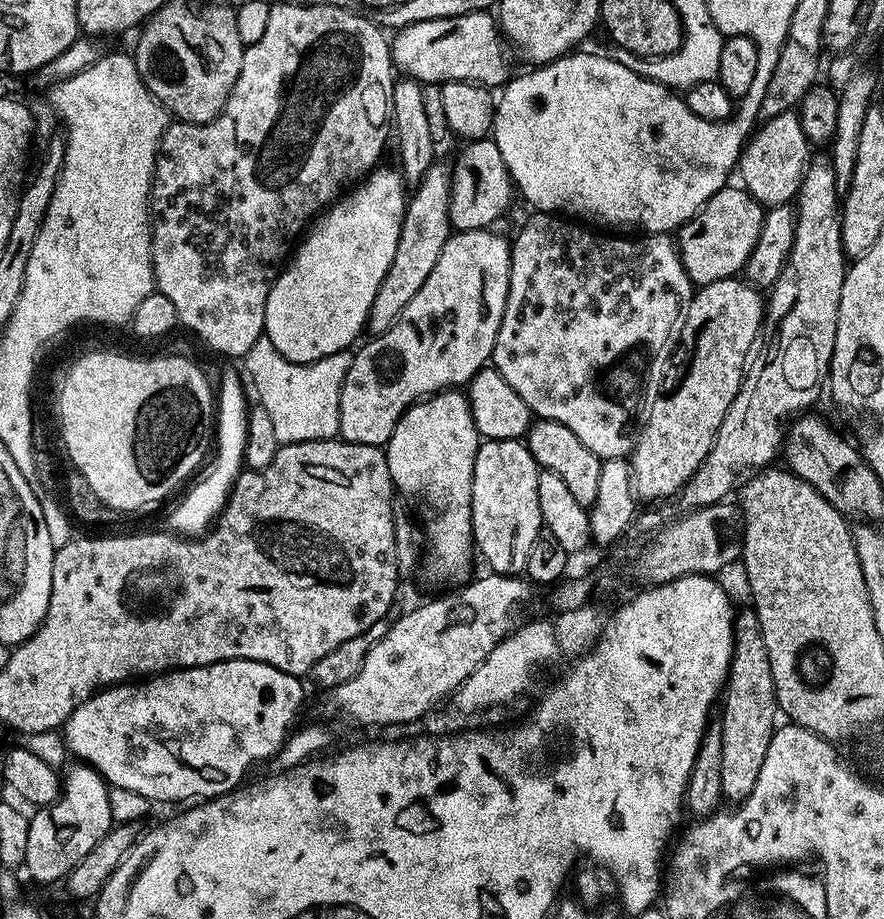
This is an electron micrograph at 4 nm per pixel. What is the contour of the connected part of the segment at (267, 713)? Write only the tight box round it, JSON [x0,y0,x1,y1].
[62,660,304,802]

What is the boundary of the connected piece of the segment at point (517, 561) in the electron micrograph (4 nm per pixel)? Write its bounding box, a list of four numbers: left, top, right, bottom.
[472,440,542,576]

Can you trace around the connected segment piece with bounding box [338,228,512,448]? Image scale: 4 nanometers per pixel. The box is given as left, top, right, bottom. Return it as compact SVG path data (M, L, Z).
M496 230L453 231L446 246L442 246L442 254L438 254L438 262L434 262L434 270L430 270L426 282L422 282L422 290L406 302L406 310L402 310L390 330L380 336L372 336L369 344L361 343L355 349L350 370L346 370L346 378L342 382L338 406L339 439L375 448L387 445L405 410L437 392L467 385L474 374L491 361L498 326L502 326L502 314L506 310L511 261L509 241L504 241Z

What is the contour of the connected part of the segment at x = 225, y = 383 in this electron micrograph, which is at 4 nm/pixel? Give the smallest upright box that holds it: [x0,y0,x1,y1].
[171,372,246,534]

